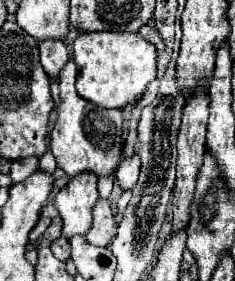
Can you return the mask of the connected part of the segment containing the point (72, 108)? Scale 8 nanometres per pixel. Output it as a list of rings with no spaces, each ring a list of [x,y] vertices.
[[[69,57],[65,69],[59,73],[59,107],[57,107],[57,121],[51,131],[51,151],[55,155],[57,167],[61,167],[69,177],[81,171],[93,171],[95,175],[111,175],[123,153],[123,117],[121,109],[101,109],[91,105],[75,91],[77,67],[75,61]]]

